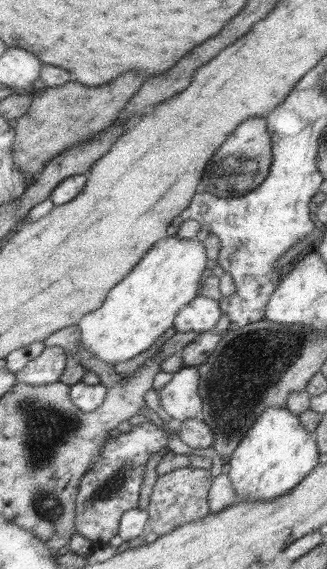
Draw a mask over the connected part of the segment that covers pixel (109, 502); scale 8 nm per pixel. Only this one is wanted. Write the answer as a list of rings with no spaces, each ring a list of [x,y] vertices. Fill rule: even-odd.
[[[143,421],[141,424],[131,425],[127,432],[120,432],[118,436],[105,439],[97,460],[81,476],[78,484],[73,526],[79,536],[87,538],[93,546],[97,546],[107,544],[118,534],[120,516],[126,510],[137,508],[145,463],[155,452],[167,448],[169,434],[173,436],[176,433],[170,433],[165,427],[156,426],[151,421]]]

